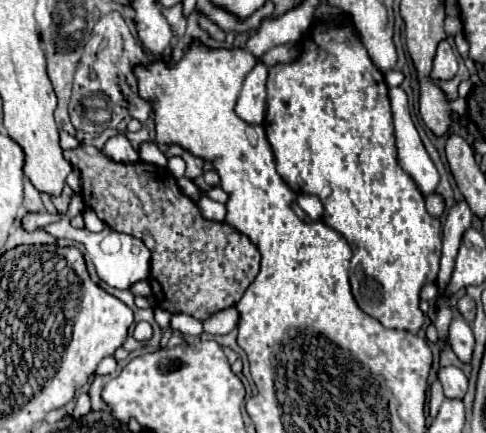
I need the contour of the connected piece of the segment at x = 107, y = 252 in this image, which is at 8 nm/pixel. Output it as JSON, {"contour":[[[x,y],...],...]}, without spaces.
{"contour":[[[74,194],[71,202],[68,206],[67,212],[62,216],[60,222],[51,223],[50,226],[44,226],[46,232],[50,232],[52,236],[56,238],[70,238],[74,242],[82,242],[96,266],[96,272],[100,276],[102,282],[106,282],[108,286],[112,288],[118,288],[118,290],[130,290],[136,282],[140,280],[148,280],[150,276],[150,250],[134,236],[128,236],[128,234],[116,234],[114,230],[110,228],[104,228],[102,232],[94,234],[86,228],[78,230],[74,228],[70,223],[71,220],[77,215],[81,214],[85,207],[84,201],[82,201],[82,196],[79,194]]]}

